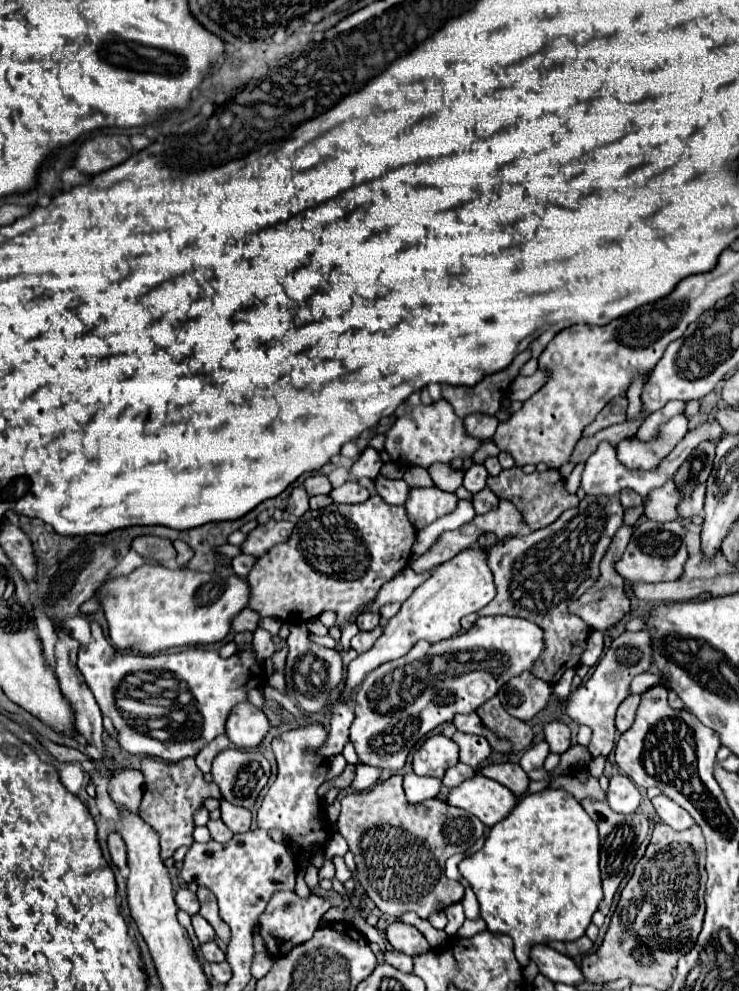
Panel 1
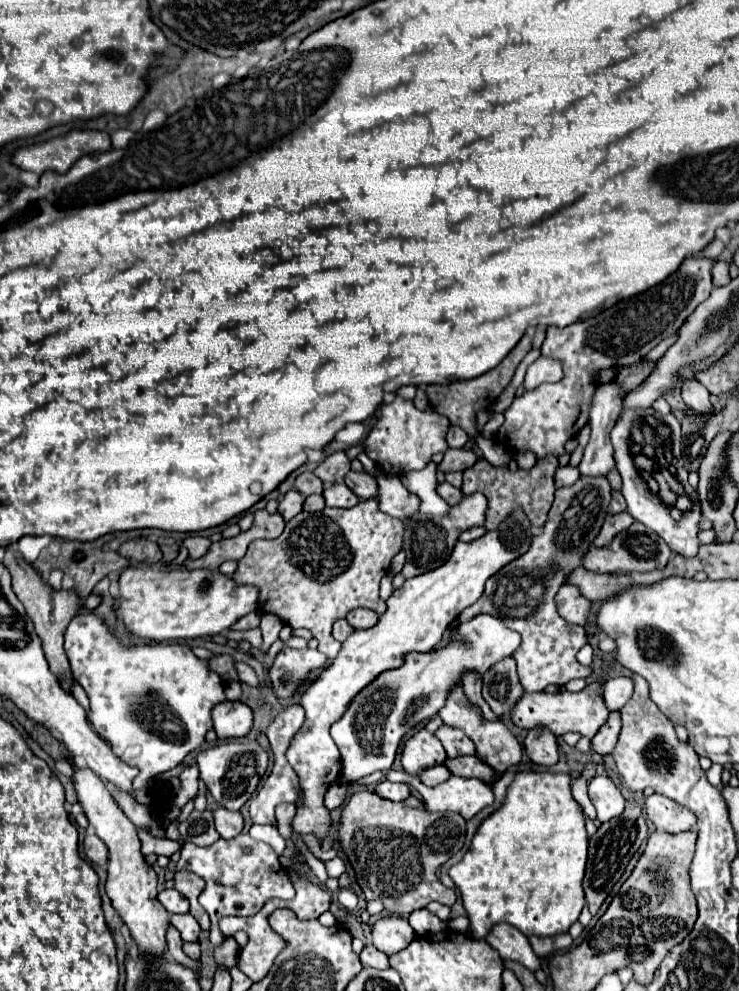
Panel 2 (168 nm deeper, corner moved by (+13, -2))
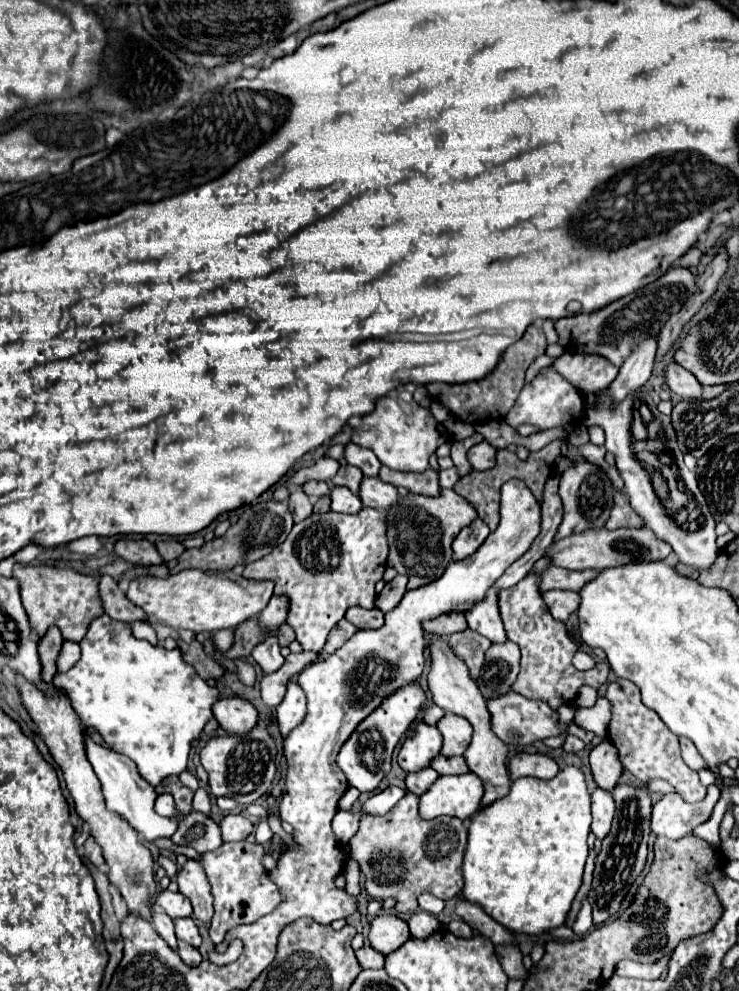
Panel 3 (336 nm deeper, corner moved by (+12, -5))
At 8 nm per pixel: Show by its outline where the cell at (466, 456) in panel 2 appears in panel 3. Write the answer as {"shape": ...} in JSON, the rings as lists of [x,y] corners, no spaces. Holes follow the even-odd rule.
{"shape":[[[482,441],[468,451],[468,459],[474,469],[486,471],[496,463],[496,447],[492,447],[488,441]]]}

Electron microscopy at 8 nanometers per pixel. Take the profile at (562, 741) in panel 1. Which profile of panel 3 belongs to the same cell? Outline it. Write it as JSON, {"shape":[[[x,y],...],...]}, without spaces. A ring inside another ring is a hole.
{"shape":[[[516,753],[508,761],[508,773],[510,779],[520,779],[520,777],[536,777],[536,779],[552,779],[558,773],[558,765],[552,757],[548,755],[528,755],[528,753]]]}

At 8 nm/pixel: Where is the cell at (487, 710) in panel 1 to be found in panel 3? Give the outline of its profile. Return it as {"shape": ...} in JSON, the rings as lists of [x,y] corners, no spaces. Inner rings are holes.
{"shape":[[[470,629],[450,635],[450,647],[468,665],[472,679],[476,679],[480,675],[480,667],[484,663],[484,653],[486,653],[486,647],[490,647],[490,645],[492,643],[486,637],[478,635],[476,631],[470,631]]]}

